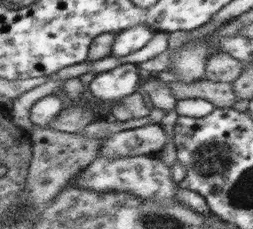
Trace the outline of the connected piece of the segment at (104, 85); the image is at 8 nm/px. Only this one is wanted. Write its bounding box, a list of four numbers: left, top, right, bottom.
[89,63,141,103]

